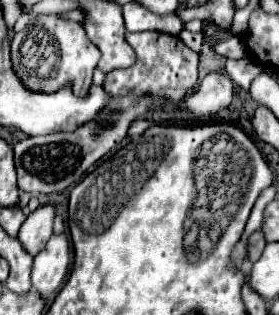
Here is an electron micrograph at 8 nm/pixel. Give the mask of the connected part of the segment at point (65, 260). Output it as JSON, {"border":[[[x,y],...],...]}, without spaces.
{"border":[[[64,233],[52,235],[48,245],[34,257],[32,287],[42,297],[52,297],[66,281],[70,265],[70,241]]]}

